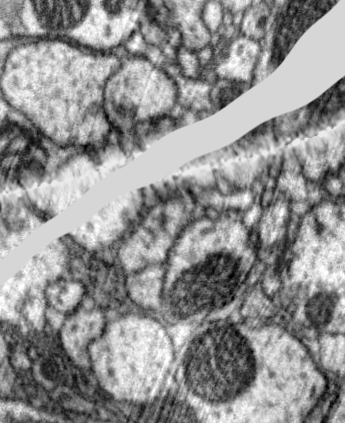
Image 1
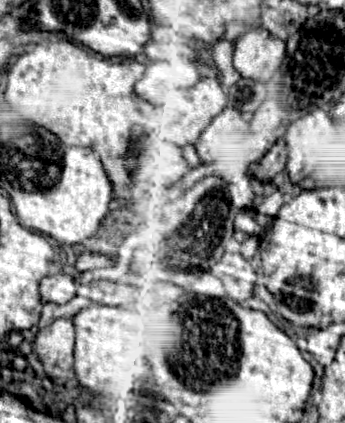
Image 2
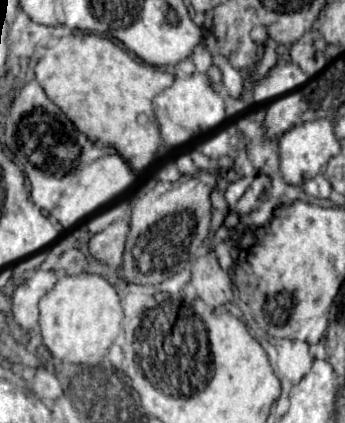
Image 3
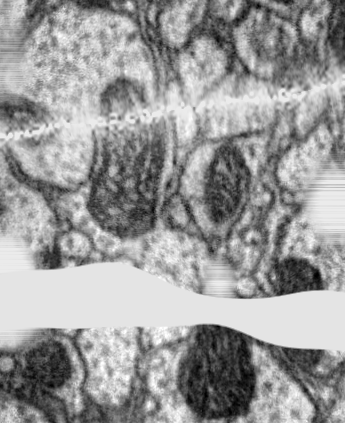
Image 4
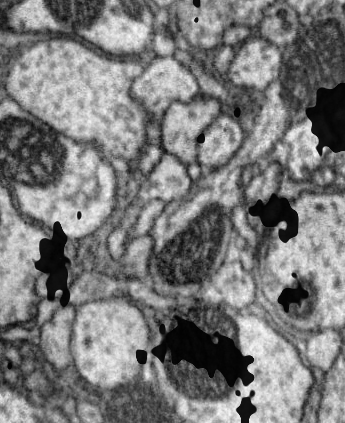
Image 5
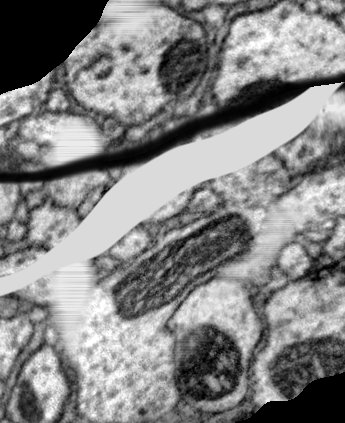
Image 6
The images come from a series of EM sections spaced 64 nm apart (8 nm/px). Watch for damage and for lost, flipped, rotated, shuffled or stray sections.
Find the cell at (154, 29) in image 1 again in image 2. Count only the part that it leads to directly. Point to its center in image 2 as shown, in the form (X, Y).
(156, 51)

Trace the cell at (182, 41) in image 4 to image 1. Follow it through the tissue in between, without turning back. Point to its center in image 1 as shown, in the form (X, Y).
(139, 91)

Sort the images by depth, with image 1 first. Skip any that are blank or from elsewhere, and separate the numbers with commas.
1, 3, 5, 2, 6, 4

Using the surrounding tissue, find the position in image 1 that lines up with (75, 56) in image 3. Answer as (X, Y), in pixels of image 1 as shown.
(32, 63)

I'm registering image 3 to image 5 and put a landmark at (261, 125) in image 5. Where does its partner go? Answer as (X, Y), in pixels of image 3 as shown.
(263, 126)

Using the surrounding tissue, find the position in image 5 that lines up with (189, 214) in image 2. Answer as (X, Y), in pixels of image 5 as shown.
(189, 221)

